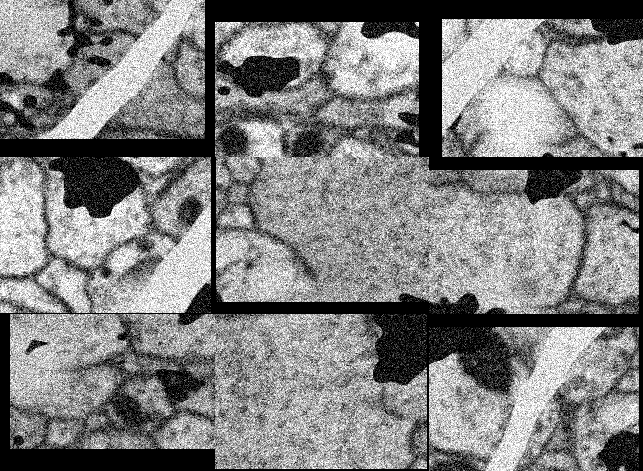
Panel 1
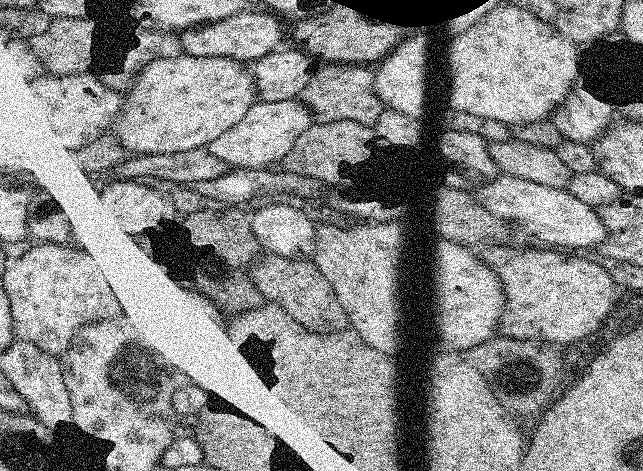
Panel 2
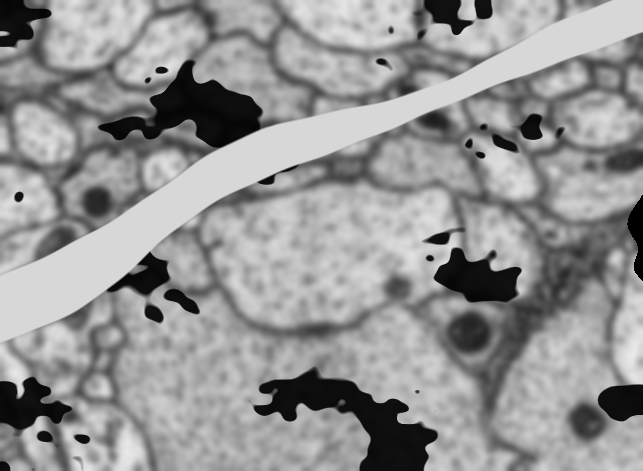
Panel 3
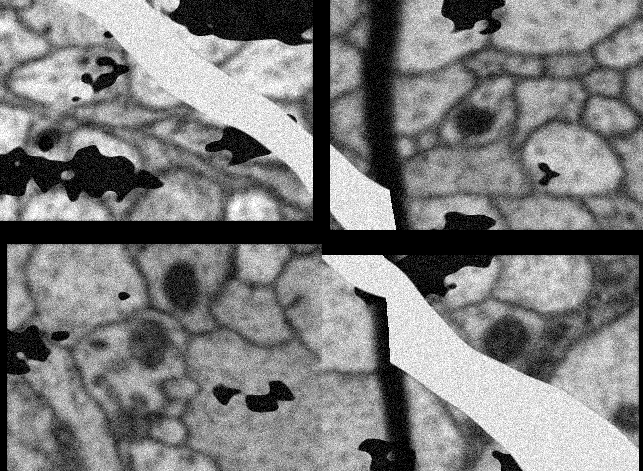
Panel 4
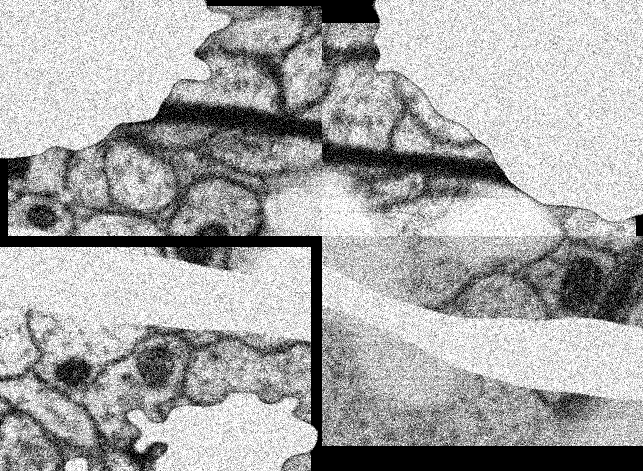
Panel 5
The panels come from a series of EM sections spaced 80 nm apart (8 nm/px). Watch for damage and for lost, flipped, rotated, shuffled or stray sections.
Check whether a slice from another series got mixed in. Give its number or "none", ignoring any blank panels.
none

